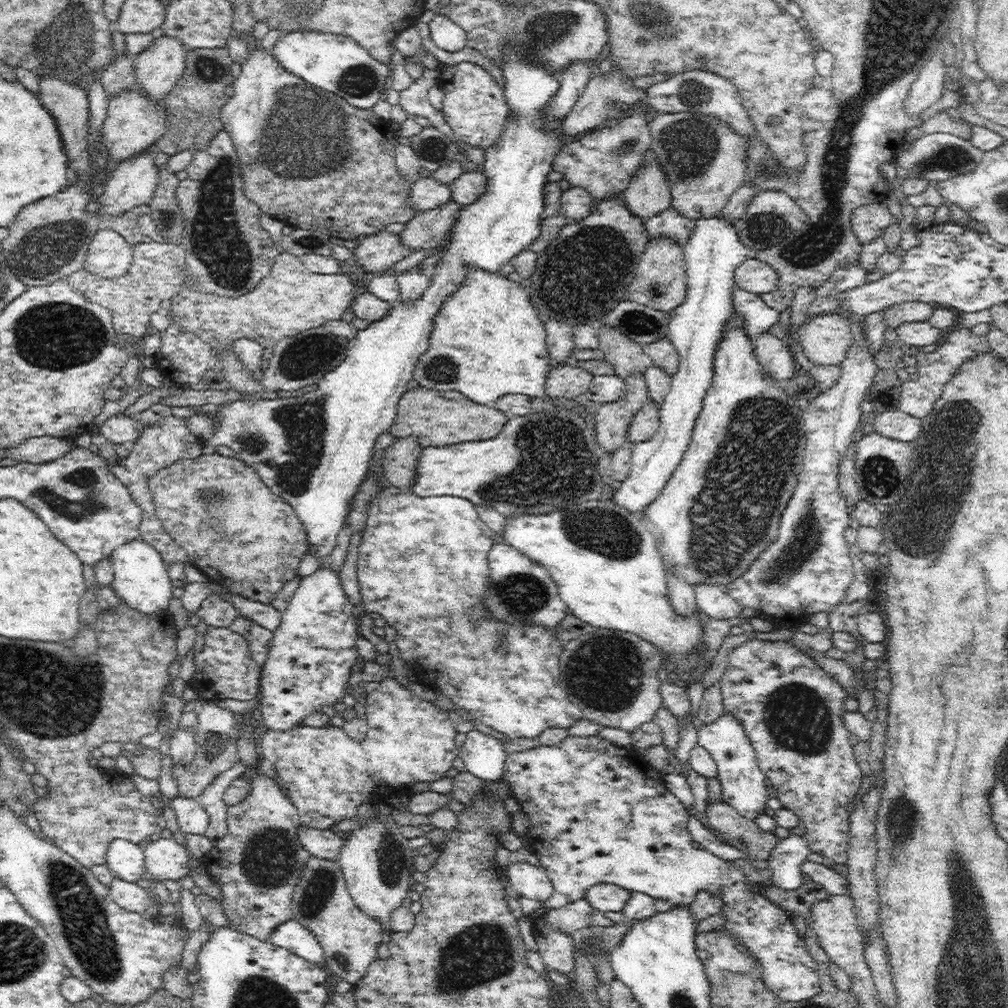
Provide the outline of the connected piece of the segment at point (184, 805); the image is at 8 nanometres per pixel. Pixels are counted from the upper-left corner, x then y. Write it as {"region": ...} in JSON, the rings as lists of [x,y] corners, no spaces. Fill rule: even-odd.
{"region":[[[176,797],[170,805],[177,816],[177,824],[183,833],[204,835],[210,816],[198,798]]]}

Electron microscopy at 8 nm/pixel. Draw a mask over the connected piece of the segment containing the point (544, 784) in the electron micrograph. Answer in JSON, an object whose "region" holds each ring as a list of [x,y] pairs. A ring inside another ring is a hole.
{"region":[[[599,734],[597,736],[568,736],[556,745],[540,744],[534,748],[510,753],[505,760],[502,779],[506,781],[508,786],[512,789],[514,799],[518,803],[519,809],[528,814],[528,818],[531,822],[531,827],[526,833],[529,840],[529,848],[538,856],[540,866],[544,871],[546,871],[546,874],[549,876],[549,879],[553,884],[552,896],[550,896],[548,900],[544,900],[544,902],[541,903],[542,906],[548,908],[560,908],[565,904],[582,899],[587,888],[600,883],[617,884],[626,890],[646,893],[646,895],[651,896],[653,899],[661,898],[667,900],[674,906],[677,904],[688,906],[700,891],[708,891],[712,893],[712,895],[722,897],[722,901],[724,901],[724,906],[722,906],[722,910],[720,911],[723,912],[725,920],[727,921],[723,925],[722,930],[725,930],[725,932],[730,933],[731,936],[740,940],[741,944],[749,951],[749,954],[755,955],[755,958],[763,967],[762,979],[764,979],[764,985],[778,996],[779,1001],[801,1002],[809,1000],[812,996],[817,996],[821,992],[821,982],[819,979],[820,966],[818,966],[816,961],[814,961],[814,957],[810,955],[804,937],[800,936],[798,930],[796,930],[794,925],[792,925],[792,922],[790,921],[791,914],[780,909],[780,907],[774,905],[774,903],[764,897],[762,894],[763,889],[760,884],[751,885],[751,883],[746,881],[747,879],[744,876],[744,873],[736,868],[732,861],[720,859],[704,848],[694,848],[694,843],[692,843],[692,832],[689,831],[690,825],[688,820],[693,818],[691,817],[691,813],[688,812],[684,805],[682,805],[682,802],[680,802],[672,792],[666,789],[662,774],[658,773],[658,770],[652,767],[634,746],[630,745],[627,748],[614,745],[612,742],[600,738]],[[753,888],[758,888],[760,892],[752,893],[751,891]]]}

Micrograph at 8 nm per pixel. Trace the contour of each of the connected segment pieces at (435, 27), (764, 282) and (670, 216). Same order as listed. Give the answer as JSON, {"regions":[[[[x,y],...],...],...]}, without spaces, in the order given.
{"regions":[[[[436,10],[436,16],[429,23],[432,41],[436,47],[449,52],[457,52],[467,45],[467,35],[461,26]]],[[[756,258],[742,262],[733,277],[740,288],[757,295],[772,292],[779,281],[774,268]]],[[[674,207],[667,208],[659,212],[656,216],[651,216],[645,220],[644,226],[648,230],[648,238],[668,237],[674,240],[674,243],[680,245],[686,244],[689,236],[692,234],[697,220],[684,217]]]]}

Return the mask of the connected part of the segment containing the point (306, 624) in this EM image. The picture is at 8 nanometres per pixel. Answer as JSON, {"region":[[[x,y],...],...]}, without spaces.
{"region":[[[326,565],[302,578],[290,604],[281,614],[281,623],[273,630],[273,639],[267,659],[261,669],[259,680],[259,705],[255,719],[259,728],[274,731],[292,731],[303,726],[310,714],[322,712],[324,706],[349,700],[351,692],[346,685],[351,669],[359,657],[356,639],[359,638],[358,618],[353,612],[354,605],[348,601],[344,593],[340,575],[334,569],[326,569]]]}

